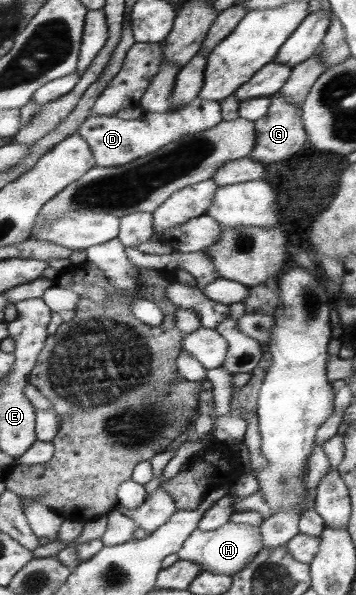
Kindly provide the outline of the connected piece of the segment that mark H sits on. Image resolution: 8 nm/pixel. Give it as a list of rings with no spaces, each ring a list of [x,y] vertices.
[[[229,522],[215,531],[195,529],[190,538],[178,551],[181,560],[189,560],[201,565],[203,570],[216,574],[234,576],[241,571],[264,548],[260,525]]]

